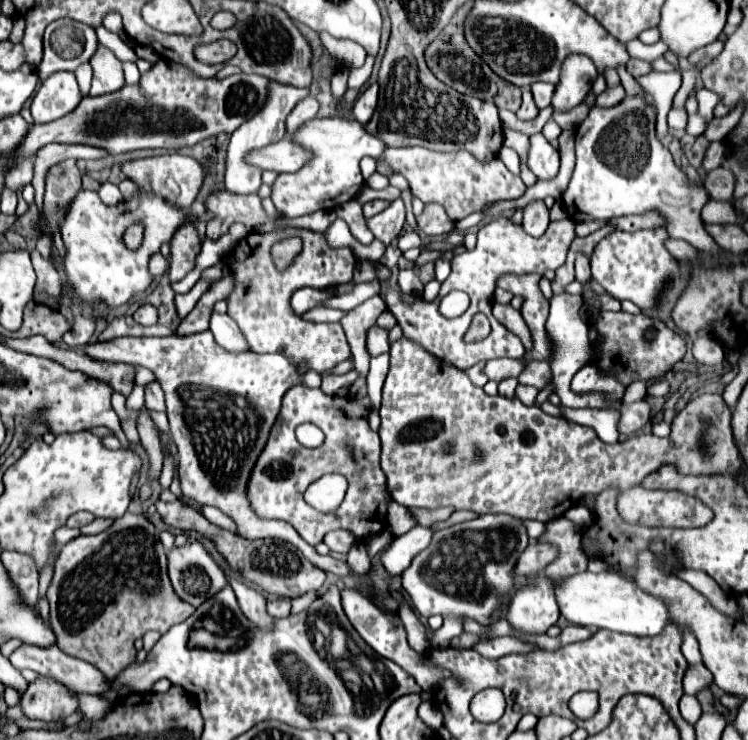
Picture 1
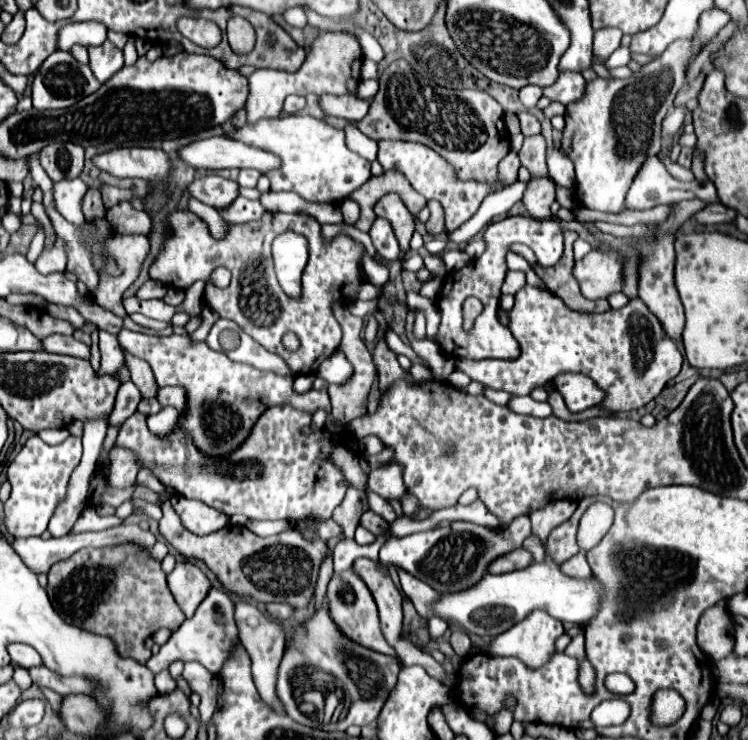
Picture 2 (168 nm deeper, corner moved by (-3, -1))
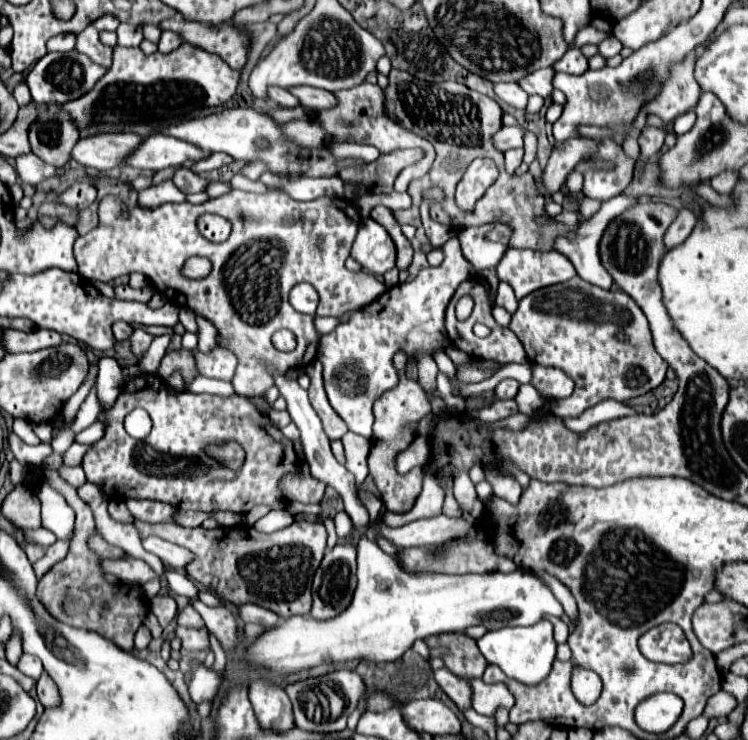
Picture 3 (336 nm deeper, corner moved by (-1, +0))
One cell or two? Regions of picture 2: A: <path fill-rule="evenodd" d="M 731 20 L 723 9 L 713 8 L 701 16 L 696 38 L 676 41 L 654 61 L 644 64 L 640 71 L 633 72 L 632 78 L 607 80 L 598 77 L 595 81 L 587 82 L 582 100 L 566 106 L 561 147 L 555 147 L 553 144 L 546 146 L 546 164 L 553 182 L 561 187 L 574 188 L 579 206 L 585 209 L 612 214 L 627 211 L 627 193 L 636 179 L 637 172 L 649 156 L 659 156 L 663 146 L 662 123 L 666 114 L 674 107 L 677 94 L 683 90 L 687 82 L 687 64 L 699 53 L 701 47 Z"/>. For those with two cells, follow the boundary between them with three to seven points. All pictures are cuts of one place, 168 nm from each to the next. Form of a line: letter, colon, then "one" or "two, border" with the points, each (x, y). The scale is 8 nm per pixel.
A: two, border (560, 147), (573, 164), (574, 188)

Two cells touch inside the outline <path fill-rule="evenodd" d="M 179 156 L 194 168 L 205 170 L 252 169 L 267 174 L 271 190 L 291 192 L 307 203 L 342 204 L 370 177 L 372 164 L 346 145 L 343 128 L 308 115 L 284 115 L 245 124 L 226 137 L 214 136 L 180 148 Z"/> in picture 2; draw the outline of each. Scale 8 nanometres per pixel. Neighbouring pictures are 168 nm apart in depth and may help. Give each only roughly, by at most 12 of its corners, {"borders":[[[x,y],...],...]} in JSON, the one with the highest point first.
{"borders":[[[308,115],[228,136],[277,155],[271,190],[342,204],[373,176],[344,129]],[[229,136],[180,148],[189,166],[267,174],[277,155]]]}

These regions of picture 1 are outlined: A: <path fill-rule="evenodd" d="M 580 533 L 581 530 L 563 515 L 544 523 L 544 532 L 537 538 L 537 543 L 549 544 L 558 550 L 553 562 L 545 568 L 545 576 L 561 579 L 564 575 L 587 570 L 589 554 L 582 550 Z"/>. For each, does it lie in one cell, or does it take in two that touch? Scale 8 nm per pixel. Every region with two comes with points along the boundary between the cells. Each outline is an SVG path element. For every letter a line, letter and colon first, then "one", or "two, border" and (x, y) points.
A: one

